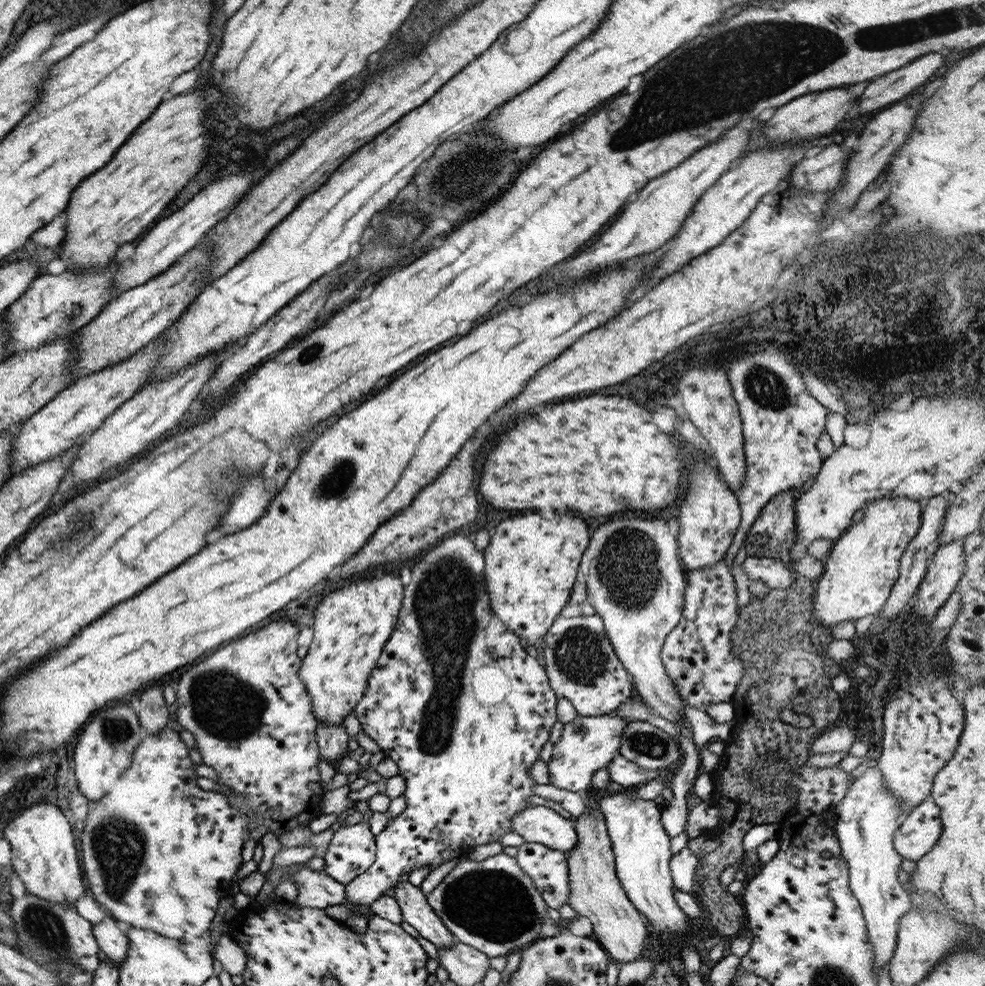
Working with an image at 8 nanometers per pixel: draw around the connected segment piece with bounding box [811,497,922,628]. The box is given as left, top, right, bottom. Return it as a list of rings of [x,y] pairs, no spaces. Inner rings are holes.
[[[883,497],[867,501],[862,518],[840,534],[823,559],[823,570],[815,580],[813,616],[825,628],[843,620],[877,615],[898,577],[899,561],[907,543],[920,525],[920,504],[907,497]]]

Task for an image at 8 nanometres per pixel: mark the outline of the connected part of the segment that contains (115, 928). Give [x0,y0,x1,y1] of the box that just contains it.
[92,917,128,965]

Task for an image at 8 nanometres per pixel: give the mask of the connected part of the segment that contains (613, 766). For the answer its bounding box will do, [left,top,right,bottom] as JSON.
[605,755,661,788]

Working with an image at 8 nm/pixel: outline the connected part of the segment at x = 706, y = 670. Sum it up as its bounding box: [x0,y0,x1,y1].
[660,559,745,712]

